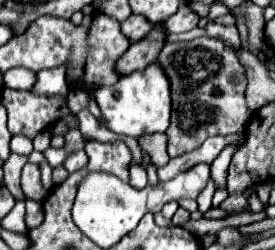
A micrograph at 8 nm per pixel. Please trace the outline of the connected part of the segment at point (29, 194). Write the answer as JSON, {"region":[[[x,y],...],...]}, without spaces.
{"region":[[[26,163],[22,169],[22,191],[26,195],[26,199],[34,199],[34,201],[42,201],[46,191],[42,191],[42,183],[40,183],[40,165],[36,163]]]}

